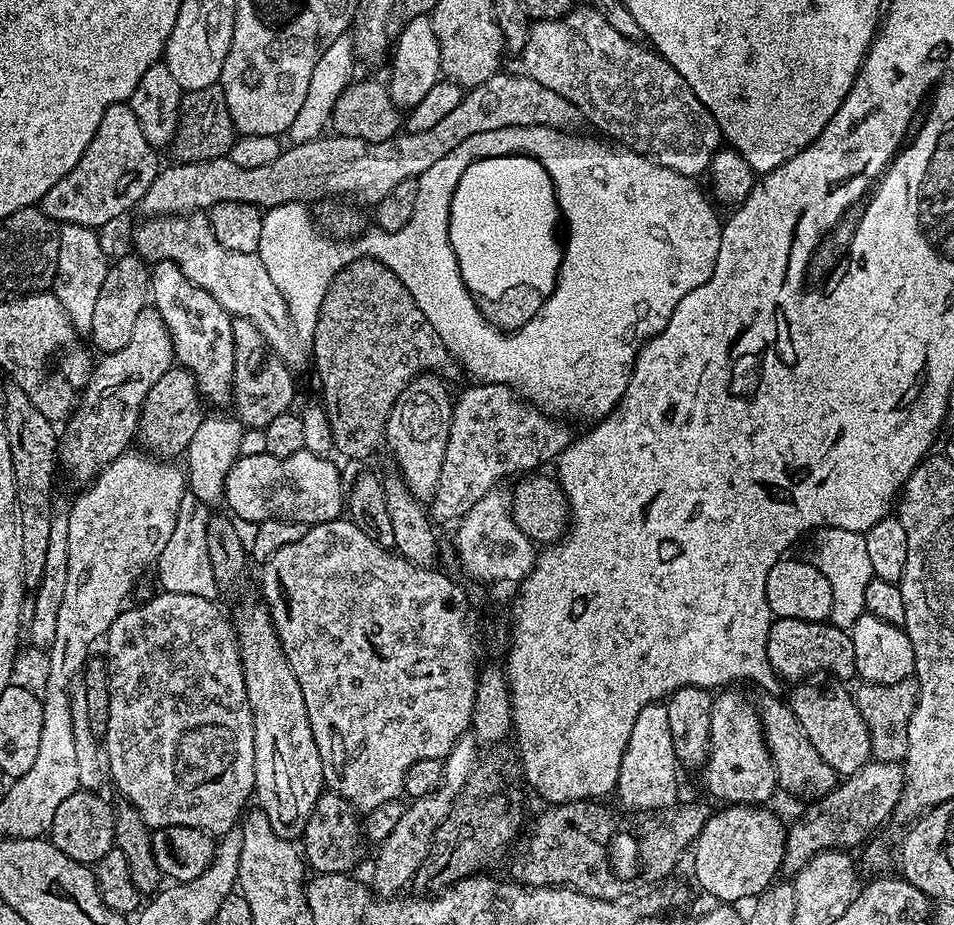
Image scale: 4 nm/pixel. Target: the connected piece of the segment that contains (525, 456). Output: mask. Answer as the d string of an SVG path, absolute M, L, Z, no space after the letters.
M479 382L471 385L473 388L465 390L461 396L455 397L452 406L452 433L448 439L446 458L442 466L442 474L438 478L436 493L430 501L430 515L433 521L452 520L464 515L478 502L486 493L493 491L496 484L503 476L511 472L524 474L531 473L539 464L547 460L555 461L566 450L566 446L572 443L574 432L567 428L563 419L546 413L537 408L530 400L525 400L519 392L515 392L505 384L481 384Z

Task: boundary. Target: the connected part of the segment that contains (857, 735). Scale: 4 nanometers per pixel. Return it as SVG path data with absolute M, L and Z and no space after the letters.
M800 682L793 688L796 689L792 692L790 707L794 718L798 718L802 730L806 730L806 738L814 742L814 750L822 754L824 761L836 771L837 777L853 776L872 760L868 727L851 691L827 692L824 688L815 688L812 682Z

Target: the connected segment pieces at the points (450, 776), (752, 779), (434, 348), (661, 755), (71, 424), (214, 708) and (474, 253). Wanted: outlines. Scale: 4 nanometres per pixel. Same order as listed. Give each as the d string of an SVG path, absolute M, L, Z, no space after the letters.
M474 735L460 736L458 742L454 742L454 750L450 750L450 754L443 759L444 769L440 785L430 794L415 797L411 801L412 805L409 803L405 807L402 818L399 819L394 830L378 844L375 849L377 850L376 865L372 868L370 884L379 895L387 898L403 893L407 889L404 887L407 884L409 887L415 881L416 871L430 854L430 846L438 826L442 826L442 822L446 822L446 814L450 814L450 806L454 802L454 798L460 793L462 786L466 786L466 778L470 778L470 774L476 769L478 761L481 759L482 753L479 750L481 751Z
M732 690L721 691L712 701L708 761L702 766L704 788L714 799L724 800L720 802L728 806L764 806L778 792L778 785L776 768L760 726L760 714L757 705L753 701L751 704L742 693L728 691Z
M371 258L350 262L332 279L320 311L314 316L310 347L310 360L312 358L316 363L316 376L324 391L322 403L330 422L333 449L352 460L364 460L374 455L380 444L382 448L390 410L394 402L398 402L398 394L406 390L415 376L436 373L448 377L458 372L452 355L446 350L442 338L438 338L438 330L426 322L426 314L418 310L418 302L414 302L410 290L402 286L398 274Z
M657 702L642 706L641 712L638 713L637 720L634 721L634 730L630 730L630 742L626 742L626 754L622 754L622 766L618 770L618 782L614 789L614 796L620 799L620 804L624 808L660 808L656 810L667 810L677 803L676 791L679 790L680 784L676 781L676 768L678 769L678 761L674 754L674 742L670 738L670 722L666 715L666 703Z
M146 306L134 321L134 338L122 350L101 355L95 361L88 384L59 433L58 464L63 475L65 472L74 483L87 486L107 464L133 447L146 394L173 364L172 339L166 322L162 322L162 314L154 306Z
M161 591L159 595L153 600L146 601L141 608L125 607L106 630L106 636L108 636L106 663L108 665L108 685L110 686L110 722L102 734L102 748L106 753L108 774L111 783L116 783L117 790L124 795L121 797L127 803L134 805L142 822L146 822L149 829L190 826L191 828L201 828L202 831L209 834L223 834L233 831L245 811L244 803L248 799L250 801L253 799L256 787L254 726L252 725L250 702L246 694L240 644L236 640L233 621L224 617L224 612L219 608L219 603L216 600L198 598L195 594L174 594L165 591Z
M527 154L515 156L487 156L481 160L475 160L470 166L466 166L466 174L458 178L458 190L454 190L454 198L450 202L450 214L448 215L448 233L450 234L450 246L456 255L458 270L462 274L462 282L467 286L469 292L481 301L489 300L496 307L500 315L499 327L505 330L520 328L526 322L534 319L540 308L552 291L556 289L556 277L560 275L560 261L562 259L562 244L556 241L556 216L558 220L558 205L556 203L556 185L553 184L548 168L541 161L535 160Z

